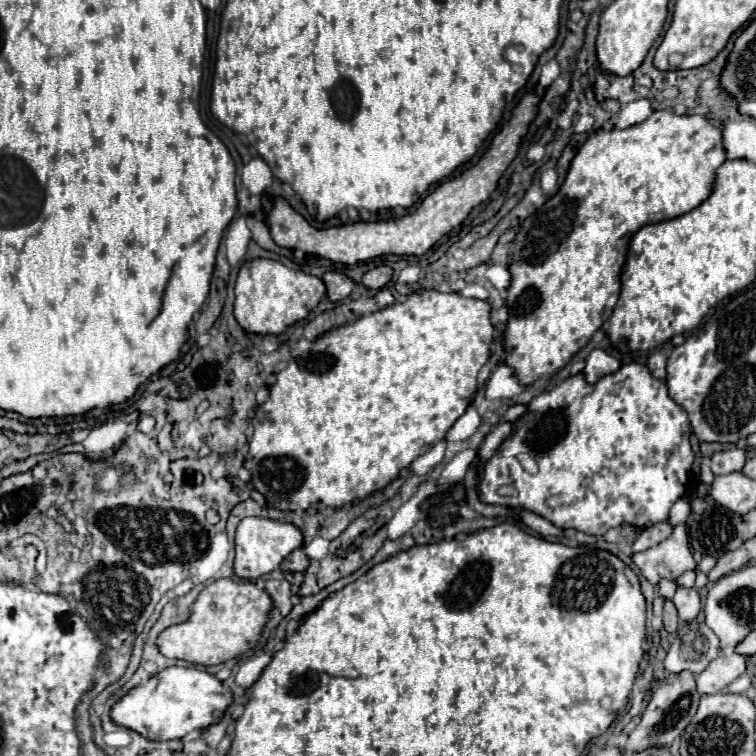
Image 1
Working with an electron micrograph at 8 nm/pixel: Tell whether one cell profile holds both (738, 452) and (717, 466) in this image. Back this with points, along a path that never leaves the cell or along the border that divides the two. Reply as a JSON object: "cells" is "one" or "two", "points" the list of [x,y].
{"cells":"one","points":[[722,471]]}

